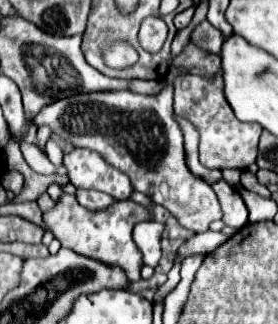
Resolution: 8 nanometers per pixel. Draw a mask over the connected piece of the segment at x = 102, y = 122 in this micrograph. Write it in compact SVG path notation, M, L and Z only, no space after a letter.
M169 69L165 87L159 95L139 95L131 91L97 91L77 93L59 99L39 111L37 127L47 125L71 145L87 147L101 153L111 165L129 175L135 191L149 195L163 205L185 229L195 234L207 231L209 223L221 219L221 207L213 189L187 169L183 151L183 133L173 119L173 87L171 81L187 71Z

